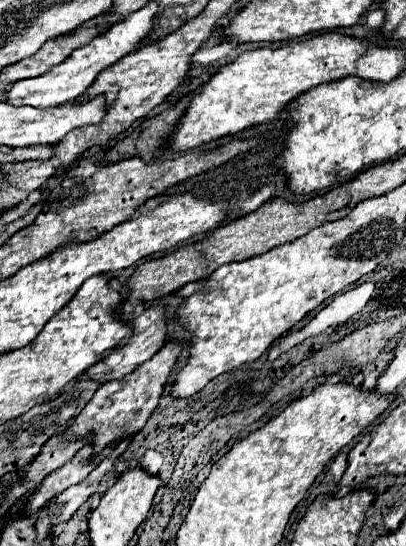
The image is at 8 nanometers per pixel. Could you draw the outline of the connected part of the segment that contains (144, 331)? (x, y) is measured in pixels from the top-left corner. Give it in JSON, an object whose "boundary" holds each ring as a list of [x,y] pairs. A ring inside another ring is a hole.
{"boundary":[[[153,306],[149,310],[143,310],[143,314],[133,320],[133,338],[125,346],[121,346],[119,350],[109,352],[101,362],[93,364],[93,368],[89,368],[85,374],[89,378],[93,378],[95,382],[99,382],[99,384],[123,378],[129,372],[133,372],[139,364],[147,362],[163,344],[165,344],[165,316],[163,316],[163,308],[161,306]]]}

